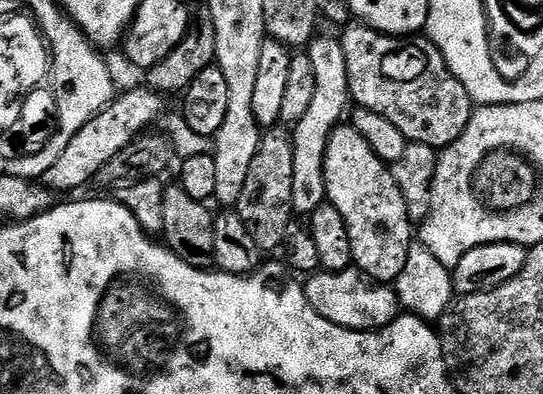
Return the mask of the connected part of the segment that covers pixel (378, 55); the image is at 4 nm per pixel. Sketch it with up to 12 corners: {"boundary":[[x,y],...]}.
{"boundary":[[342,28],[359,107],[448,147],[465,85],[426,37]]}

